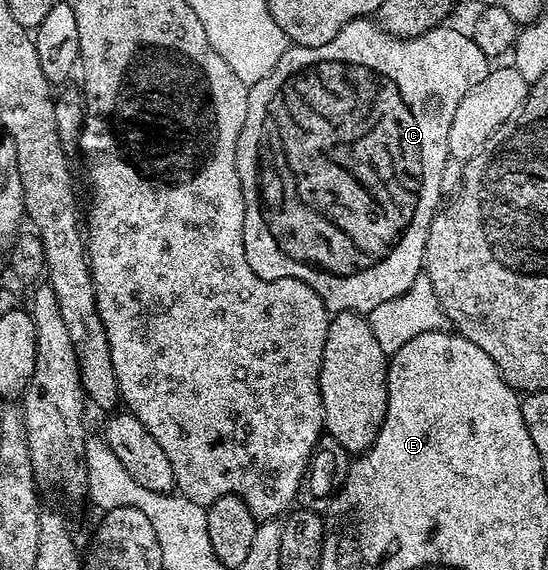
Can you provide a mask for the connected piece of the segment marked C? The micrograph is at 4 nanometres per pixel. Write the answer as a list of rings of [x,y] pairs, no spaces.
[[[370,17],[355,18],[349,24],[345,24],[345,28],[341,28],[341,32],[337,32],[337,36],[333,36],[333,40],[329,40],[329,44],[321,44],[317,48],[288,45],[287,50],[281,56],[281,60],[277,60],[273,72],[269,72],[269,76],[265,76],[260,82],[254,83],[248,89],[247,115],[245,116],[245,124],[241,128],[241,136],[237,140],[237,172],[245,196],[245,228],[243,229],[245,260],[249,260],[249,268],[253,268],[253,272],[257,272],[257,276],[261,276],[265,280],[281,280],[282,278],[301,280],[305,284],[309,284],[309,288],[313,288],[313,292],[317,292],[317,296],[321,296],[321,300],[327,305],[328,311],[351,310],[354,314],[364,316],[370,315],[371,310],[377,308],[377,304],[385,304],[385,300],[393,300],[397,296],[401,296],[418,280],[425,266],[427,237],[431,231],[431,221],[434,220],[437,211],[440,209],[441,201],[439,202],[439,198],[444,197],[443,173],[449,161],[447,152],[449,124],[453,124],[453,116],[457,113],[457,104],[461,104],[461,100],[465,100],[467,93],[473,88],[477,88],[477,84],[481,84],[481,80],[485,80],[489,69],[489,60],[485,56],[485,52],[481,52],[481,48],[477,48],[477,44],[471,39],[470,33],[463,31],[462,34],[461,31],[454,30],[453,27],[447,25],[437,25],[415,38],[394,38],[388,30],[384,30],[379,25],[378,21],[372,20]]]

